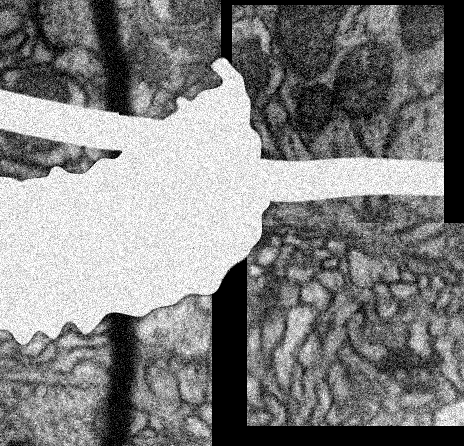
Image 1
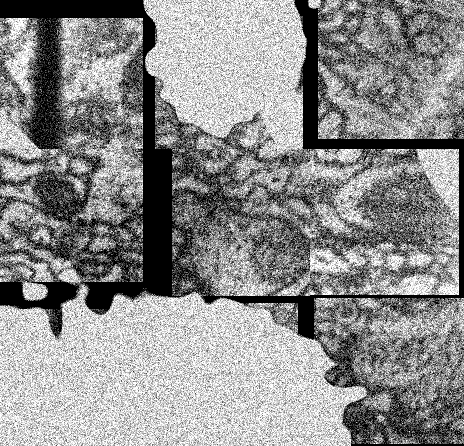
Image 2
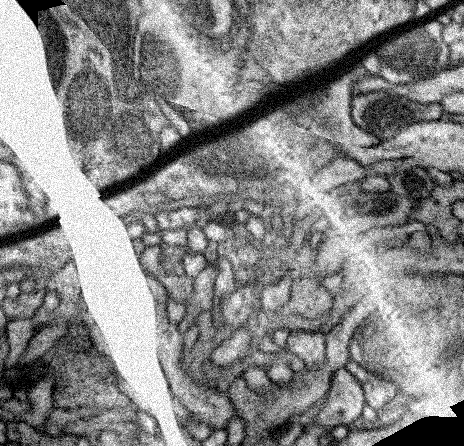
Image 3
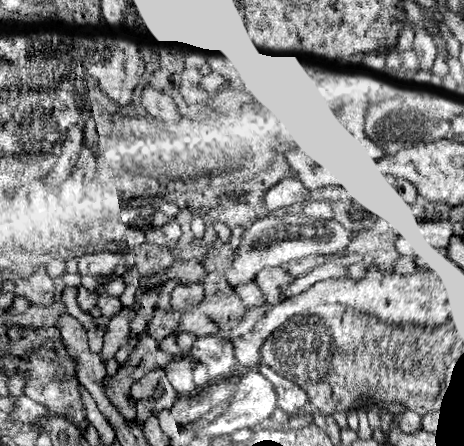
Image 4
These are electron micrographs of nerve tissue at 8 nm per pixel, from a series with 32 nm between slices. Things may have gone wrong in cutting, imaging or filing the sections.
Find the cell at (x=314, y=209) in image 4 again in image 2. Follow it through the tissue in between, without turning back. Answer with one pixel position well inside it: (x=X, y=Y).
(x=108, y=244)

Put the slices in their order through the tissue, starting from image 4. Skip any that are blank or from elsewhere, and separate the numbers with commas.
4, 3, 1, 2

